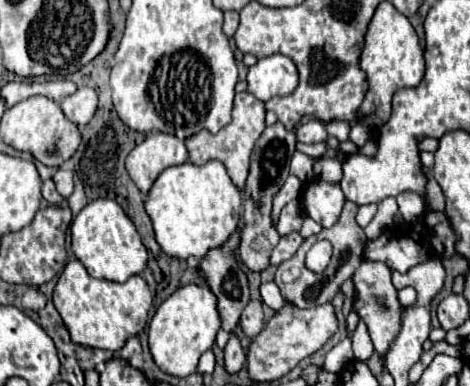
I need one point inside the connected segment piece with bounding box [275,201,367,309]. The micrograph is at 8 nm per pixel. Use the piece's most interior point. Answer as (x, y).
(303, 288)

